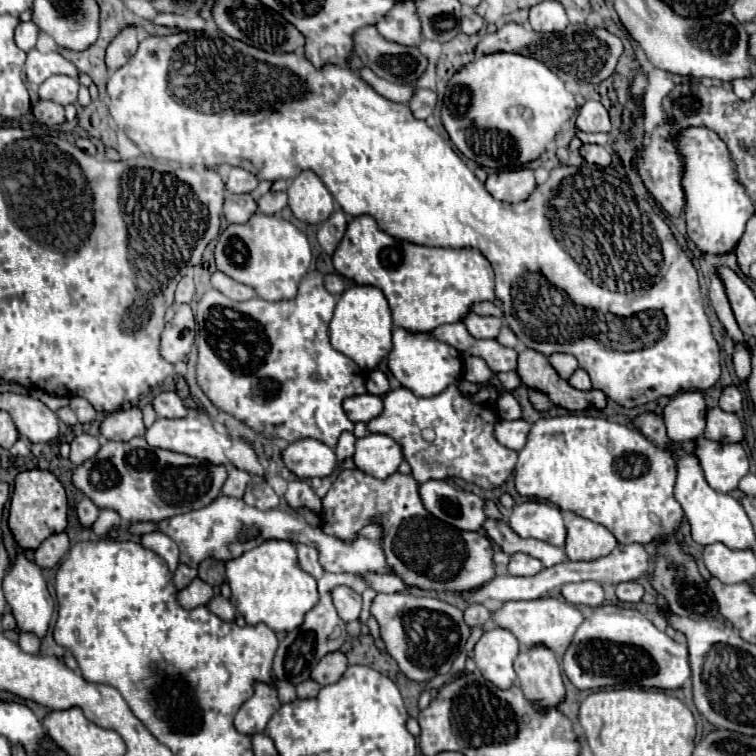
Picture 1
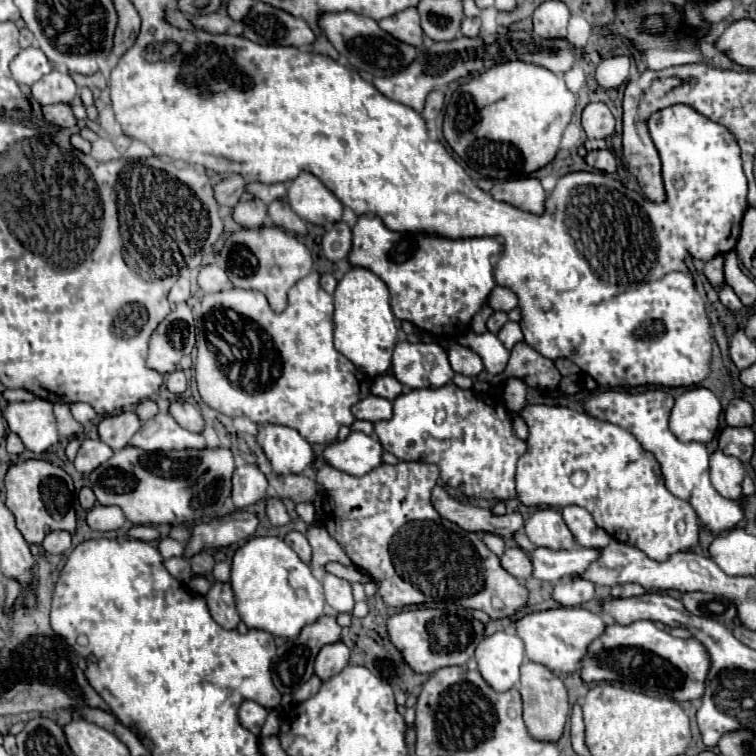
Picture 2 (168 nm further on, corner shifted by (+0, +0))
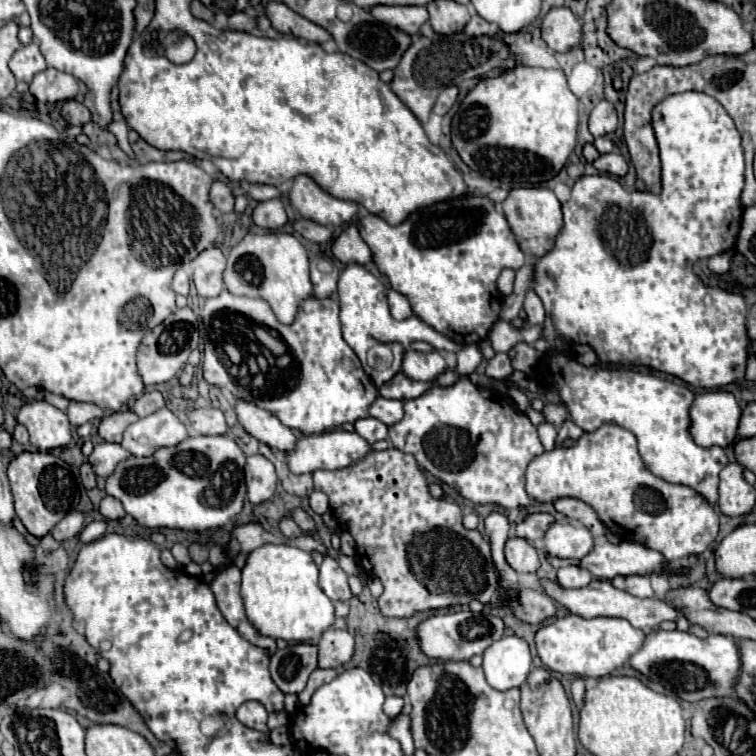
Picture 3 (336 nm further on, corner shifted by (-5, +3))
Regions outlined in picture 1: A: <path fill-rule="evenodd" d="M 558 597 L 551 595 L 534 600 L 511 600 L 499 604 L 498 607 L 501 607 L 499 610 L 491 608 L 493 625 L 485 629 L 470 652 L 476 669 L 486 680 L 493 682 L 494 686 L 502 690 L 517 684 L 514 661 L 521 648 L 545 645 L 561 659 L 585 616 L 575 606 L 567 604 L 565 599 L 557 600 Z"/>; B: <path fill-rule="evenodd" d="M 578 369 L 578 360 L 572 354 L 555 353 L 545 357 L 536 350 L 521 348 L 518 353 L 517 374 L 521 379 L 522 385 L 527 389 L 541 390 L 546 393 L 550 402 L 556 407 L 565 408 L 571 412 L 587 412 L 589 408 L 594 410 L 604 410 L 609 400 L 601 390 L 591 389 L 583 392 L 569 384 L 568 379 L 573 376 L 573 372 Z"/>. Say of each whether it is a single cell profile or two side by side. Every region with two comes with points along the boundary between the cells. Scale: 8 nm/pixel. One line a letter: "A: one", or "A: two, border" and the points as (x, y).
A: two, border (493, 625), (495, 624), (507, 629), (521, 647)
B: two, border (548, 357), (548, 364), (560, 377), (567, 379)

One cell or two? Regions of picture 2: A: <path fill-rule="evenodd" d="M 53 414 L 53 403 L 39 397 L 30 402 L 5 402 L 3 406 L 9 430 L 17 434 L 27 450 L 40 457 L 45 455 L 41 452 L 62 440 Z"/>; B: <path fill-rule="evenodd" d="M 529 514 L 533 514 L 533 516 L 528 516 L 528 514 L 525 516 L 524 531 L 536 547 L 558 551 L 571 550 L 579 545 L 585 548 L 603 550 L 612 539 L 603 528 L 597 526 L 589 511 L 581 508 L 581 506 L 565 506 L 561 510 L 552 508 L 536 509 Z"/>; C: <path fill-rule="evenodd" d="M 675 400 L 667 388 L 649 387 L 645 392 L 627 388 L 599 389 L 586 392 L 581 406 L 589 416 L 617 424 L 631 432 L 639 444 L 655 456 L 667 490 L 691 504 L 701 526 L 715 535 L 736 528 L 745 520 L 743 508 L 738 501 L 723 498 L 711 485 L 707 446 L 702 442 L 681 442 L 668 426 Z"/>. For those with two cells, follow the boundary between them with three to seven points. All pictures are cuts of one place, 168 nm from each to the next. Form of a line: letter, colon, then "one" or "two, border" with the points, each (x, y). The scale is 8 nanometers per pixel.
A: one
B: two, border (561, 510), (561, 517), (577, 545)
C: one

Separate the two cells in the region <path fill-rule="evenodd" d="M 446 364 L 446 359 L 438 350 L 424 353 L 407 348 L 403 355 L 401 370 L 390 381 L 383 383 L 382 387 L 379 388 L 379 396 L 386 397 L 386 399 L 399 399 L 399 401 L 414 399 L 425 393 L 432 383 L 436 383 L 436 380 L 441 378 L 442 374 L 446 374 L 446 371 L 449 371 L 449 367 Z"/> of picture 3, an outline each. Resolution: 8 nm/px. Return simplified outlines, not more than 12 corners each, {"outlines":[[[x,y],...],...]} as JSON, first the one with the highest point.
{"outlines":[[[407,348],[401,371],[414,381],[436,383],[449,371],[438,350]],[[400,370],[379,388],[379,396],[414,399],[431,384],[414,381]]]}

